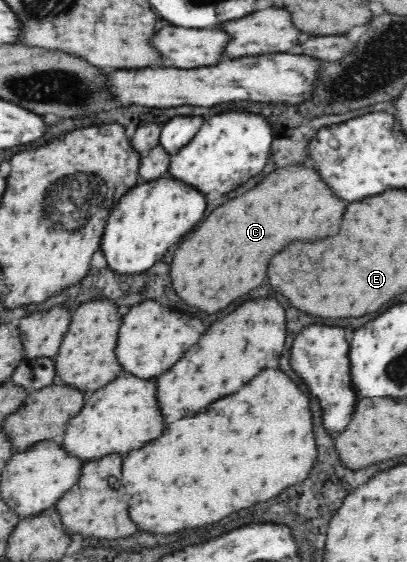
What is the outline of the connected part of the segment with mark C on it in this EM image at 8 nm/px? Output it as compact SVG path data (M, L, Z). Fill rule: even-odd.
M293 165L293 167L281 167L269 173L261 185L255 185L251 191L223 203L217 207L211 215L207 215L205 221L201 221L195 231L191 231L179 249L175 251L175 259L171 263L171 279L177 295L191 307L197 307L207 313L215 313L219 309L225 309L229 303L235 299L247 295L255 287L263 285L267 277L267 265L269 259L279 253L283 247L287 247L289 241L307 241L307 239L317 239L325 235L333 235L339 231L343 213L345 213L347 203L339 199L327 185L321 185L317 179L317 171L311 167L303 165ZM217 261L227 261L227 271L213 271L221 269Z

